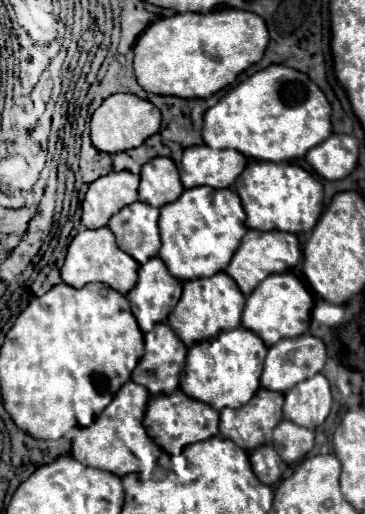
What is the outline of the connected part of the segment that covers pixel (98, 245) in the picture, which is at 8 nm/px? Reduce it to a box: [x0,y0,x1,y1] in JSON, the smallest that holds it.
[62,227,138,295]

